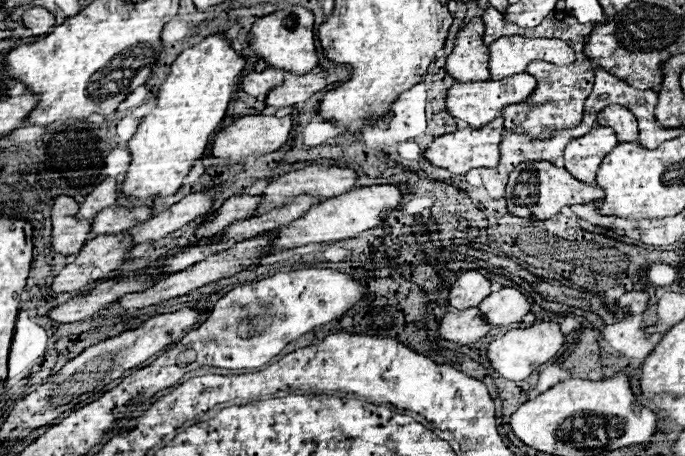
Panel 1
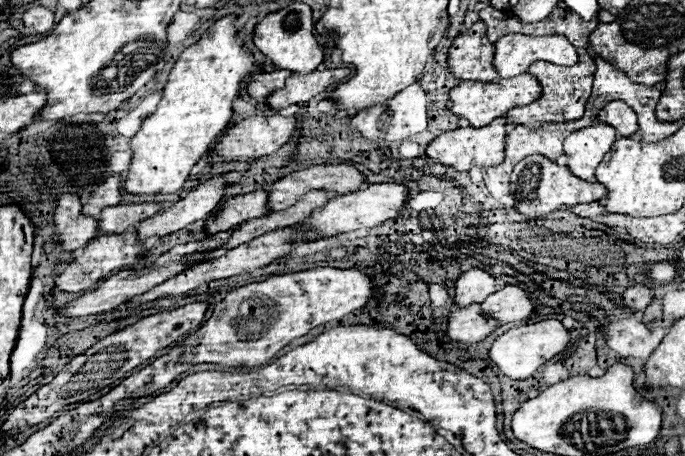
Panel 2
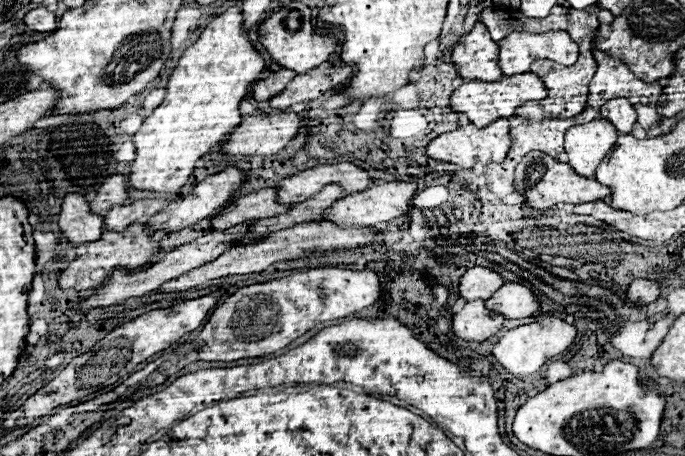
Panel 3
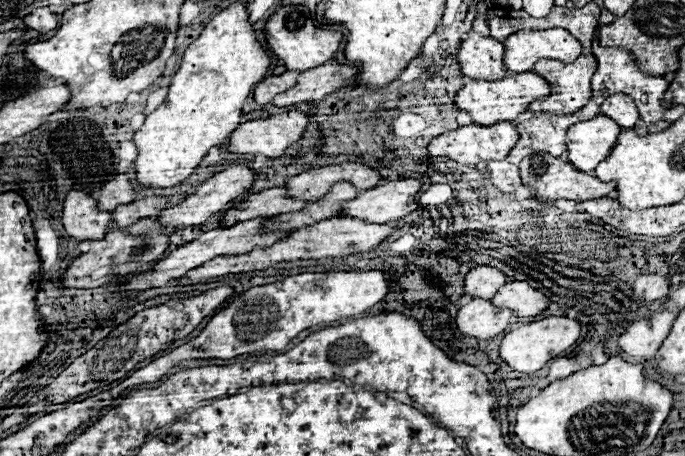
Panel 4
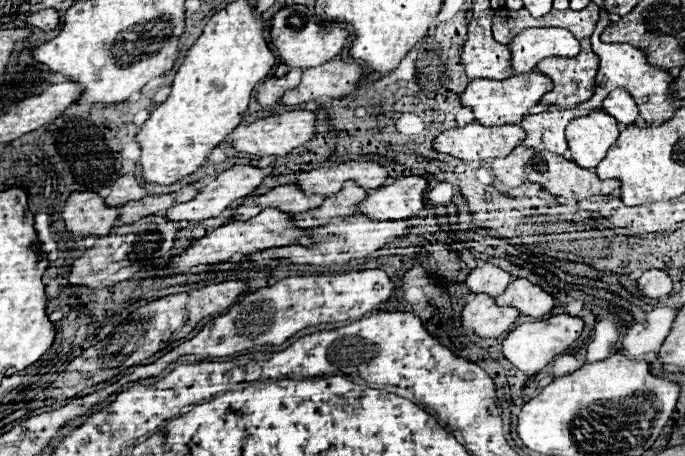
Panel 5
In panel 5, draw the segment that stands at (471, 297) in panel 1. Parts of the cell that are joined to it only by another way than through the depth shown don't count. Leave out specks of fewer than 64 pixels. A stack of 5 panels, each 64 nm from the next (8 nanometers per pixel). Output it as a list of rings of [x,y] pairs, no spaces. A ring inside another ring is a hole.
[[[486,262],[486,264],[480,266],[480,268],[474,268],[474,270],[470,272],[468,280],[466,280],[466,284],[468,284],[468,288],[470,288],[472,292],[482,292],[482,294],[488,294],[488,296],[492,296],[492,298],[504,294],[506,286],[508,286],[510,282],[514,282],[514,276],[508,274],[506,270],[490,264],[490,262]]]

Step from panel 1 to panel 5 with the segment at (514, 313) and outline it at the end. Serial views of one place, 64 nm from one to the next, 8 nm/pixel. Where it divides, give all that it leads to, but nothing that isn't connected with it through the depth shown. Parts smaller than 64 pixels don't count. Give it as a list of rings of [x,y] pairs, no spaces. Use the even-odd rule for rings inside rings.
[[[526,278],[514,280],[502,296],[496,296],[498,306],[514,306],[526,316],[542,318],[552,312],[556,298],[542,290],[542,286],[536,286],[528,282]]]

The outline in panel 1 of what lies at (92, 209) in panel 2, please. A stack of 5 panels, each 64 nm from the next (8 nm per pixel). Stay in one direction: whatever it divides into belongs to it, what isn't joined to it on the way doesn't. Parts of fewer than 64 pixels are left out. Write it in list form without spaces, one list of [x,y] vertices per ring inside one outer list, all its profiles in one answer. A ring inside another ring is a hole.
[[[106,178],[100,182],[80,204],[78,218],[94,218],[102,208],[114,206],[118,198],[118,180],[116,178]]]

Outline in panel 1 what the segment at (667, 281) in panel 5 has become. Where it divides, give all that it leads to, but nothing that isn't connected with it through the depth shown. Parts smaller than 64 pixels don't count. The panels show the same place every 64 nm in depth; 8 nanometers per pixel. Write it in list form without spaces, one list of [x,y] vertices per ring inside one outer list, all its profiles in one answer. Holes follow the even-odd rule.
[[[630,290],[618,298],[618,306],[628,314],[642,314],[648,306],[648,294],[642,290]]]

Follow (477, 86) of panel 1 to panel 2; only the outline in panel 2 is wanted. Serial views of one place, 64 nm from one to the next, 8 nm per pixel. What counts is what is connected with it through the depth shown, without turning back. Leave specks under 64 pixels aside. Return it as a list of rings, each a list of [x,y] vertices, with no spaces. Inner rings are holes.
[[[520,74],[520,78],[500,78],[496,82],[462,82],[460,86],[450,90],[450,112],[462,116],[470,122],[470,126],[482,128],[492,120],[506,116],[506,112],[514,106],[524,106],[542,96],[540,82],[532,78],[532,74]]]

